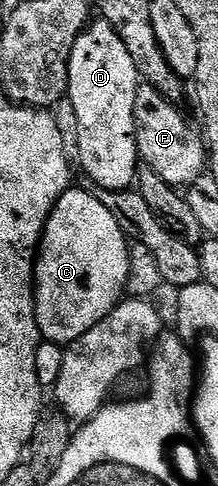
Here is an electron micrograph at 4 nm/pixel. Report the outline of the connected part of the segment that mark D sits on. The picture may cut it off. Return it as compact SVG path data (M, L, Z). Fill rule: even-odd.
M91 21L75 41L68 61L67 97L73 104L78 158L97 189L129 189L137 179L140 164L134 120L134 97L140 77L134 58L108 21Z

